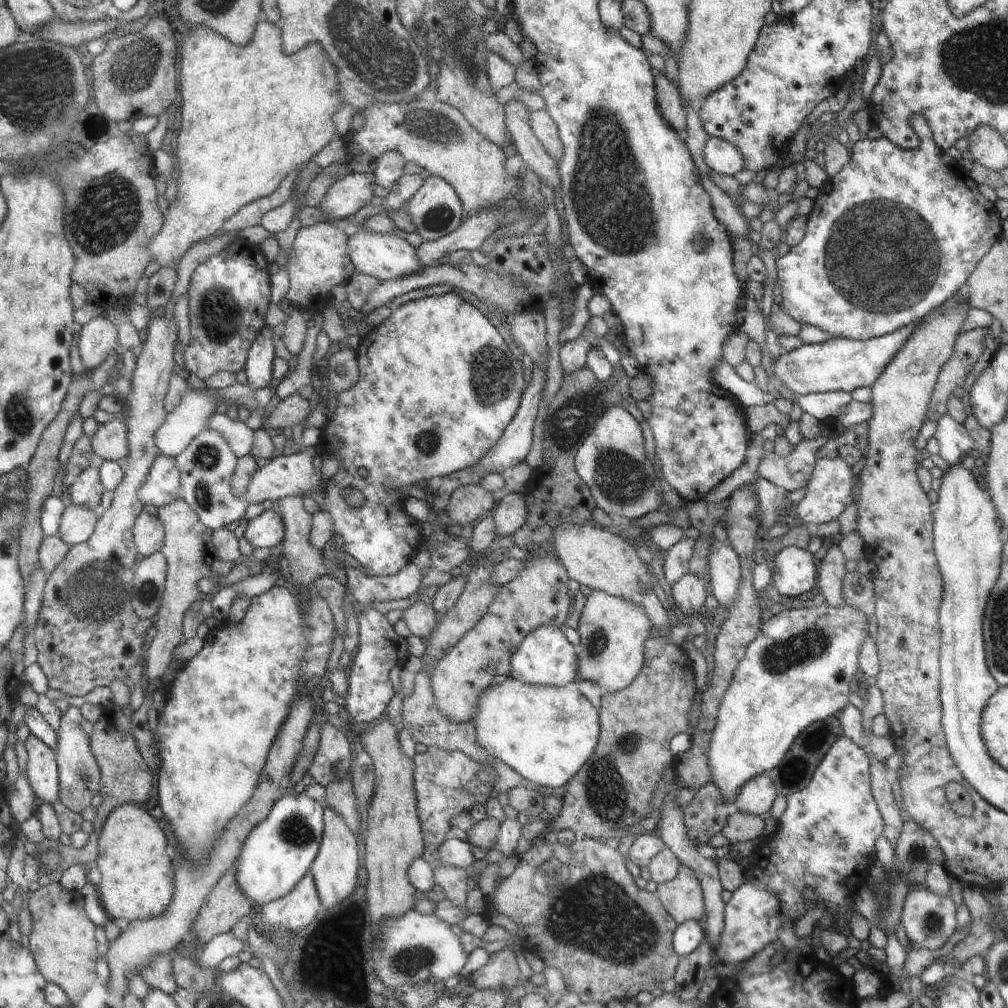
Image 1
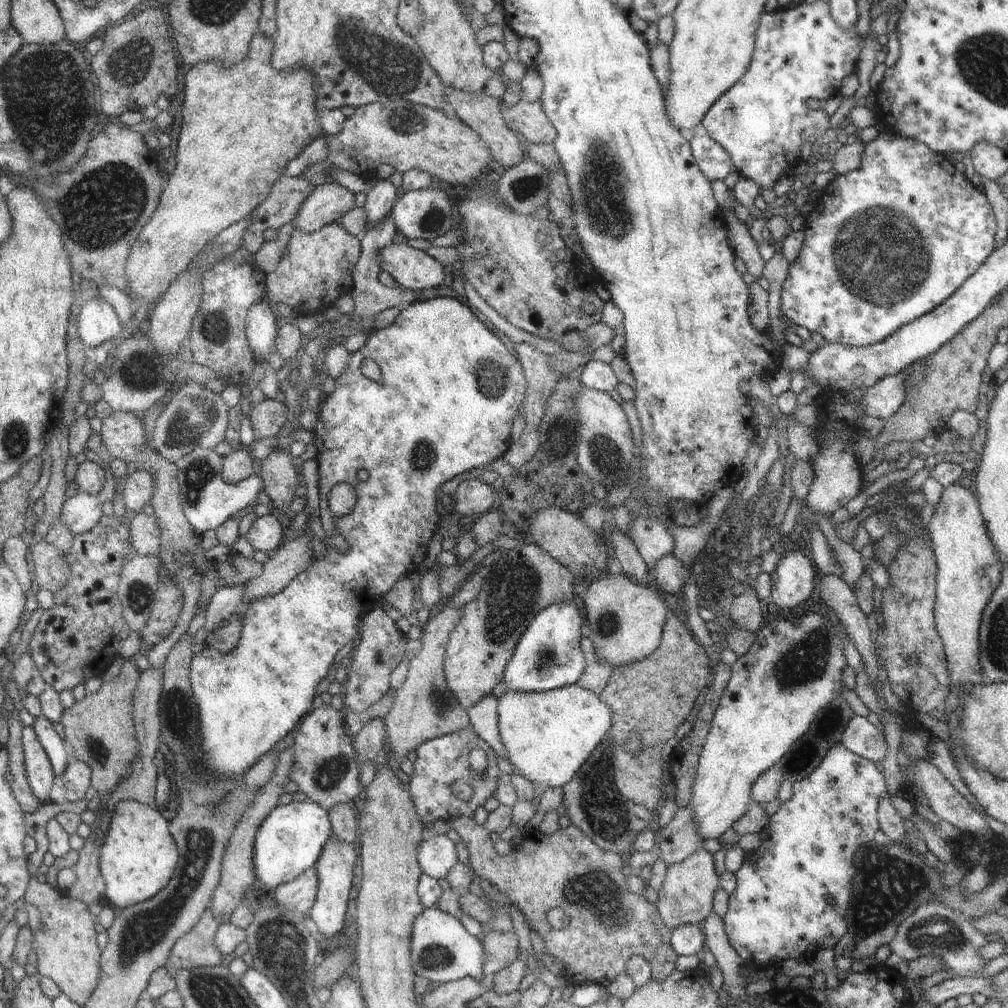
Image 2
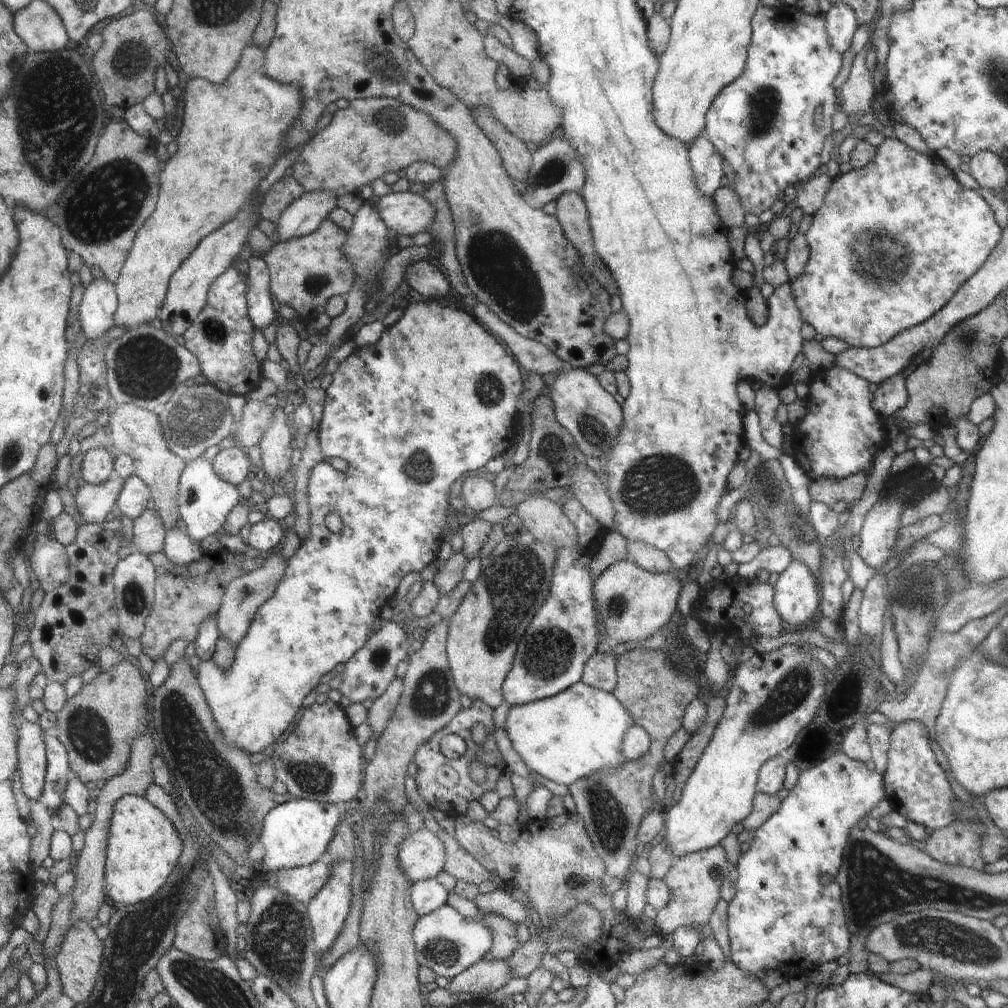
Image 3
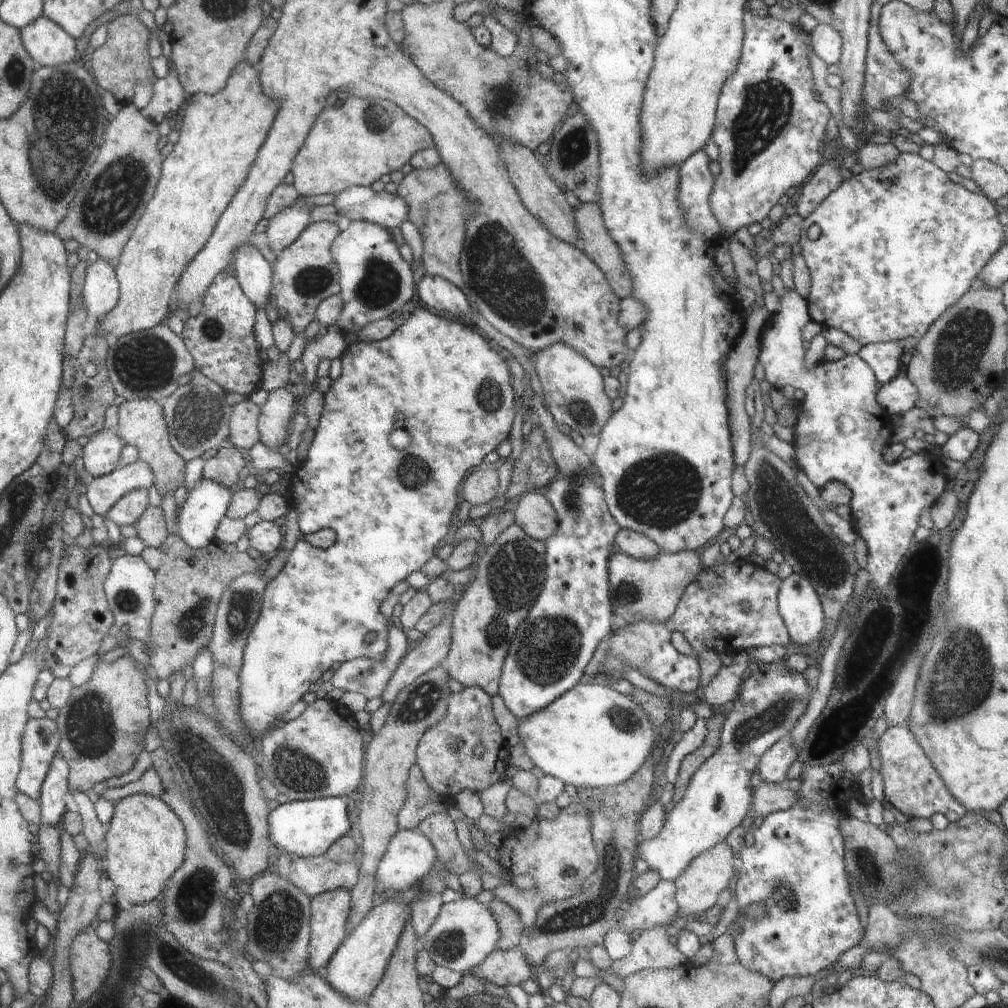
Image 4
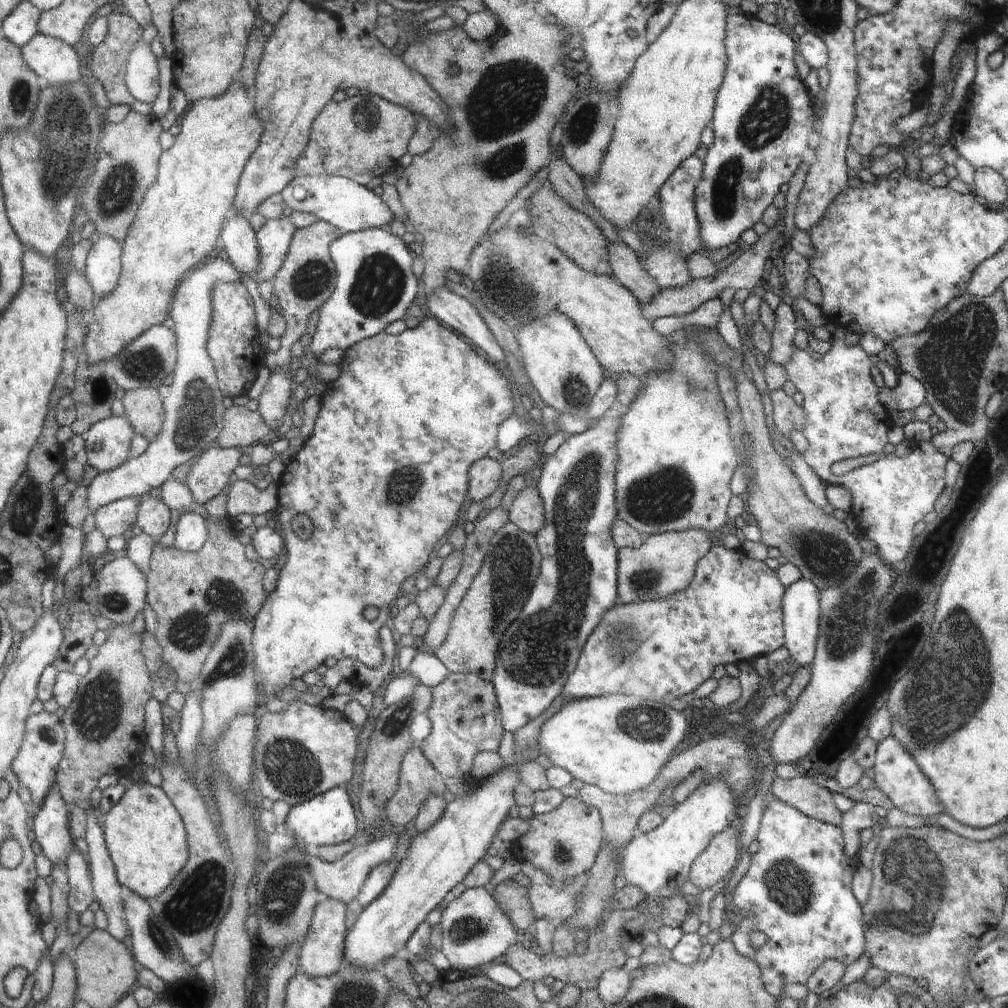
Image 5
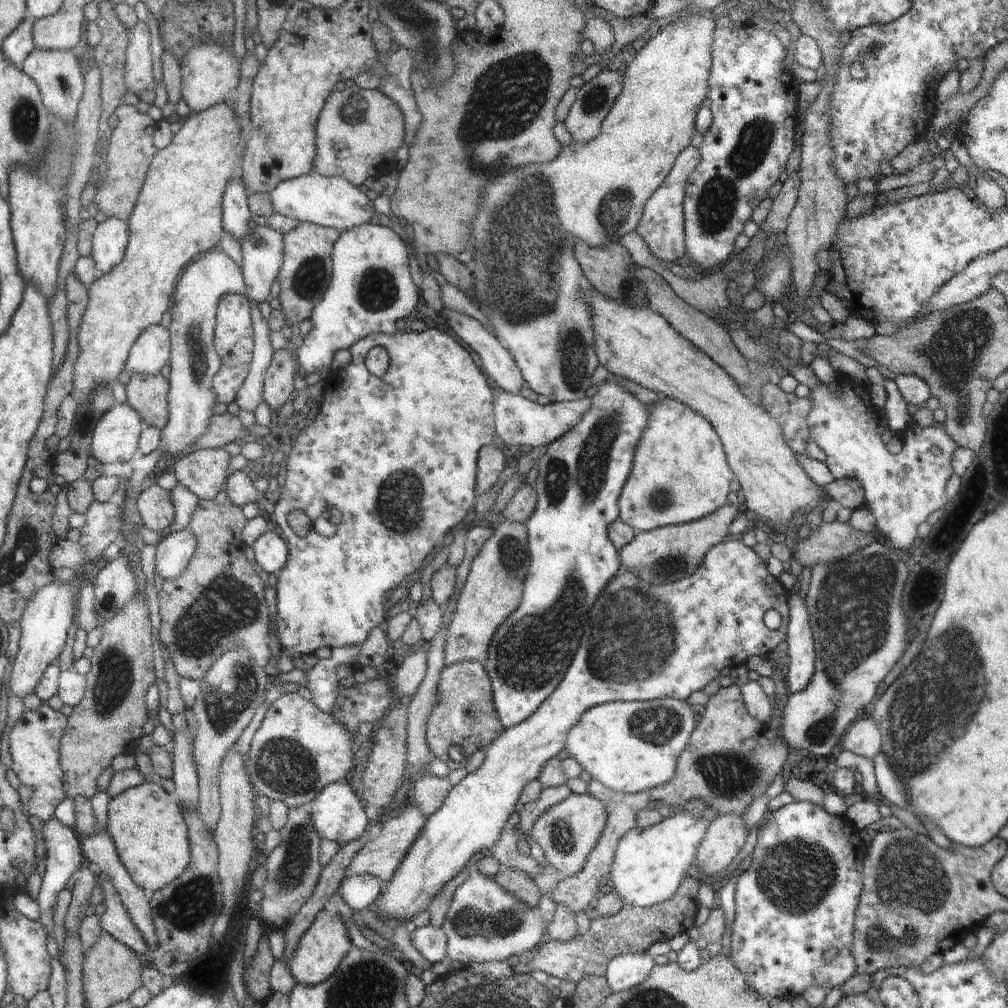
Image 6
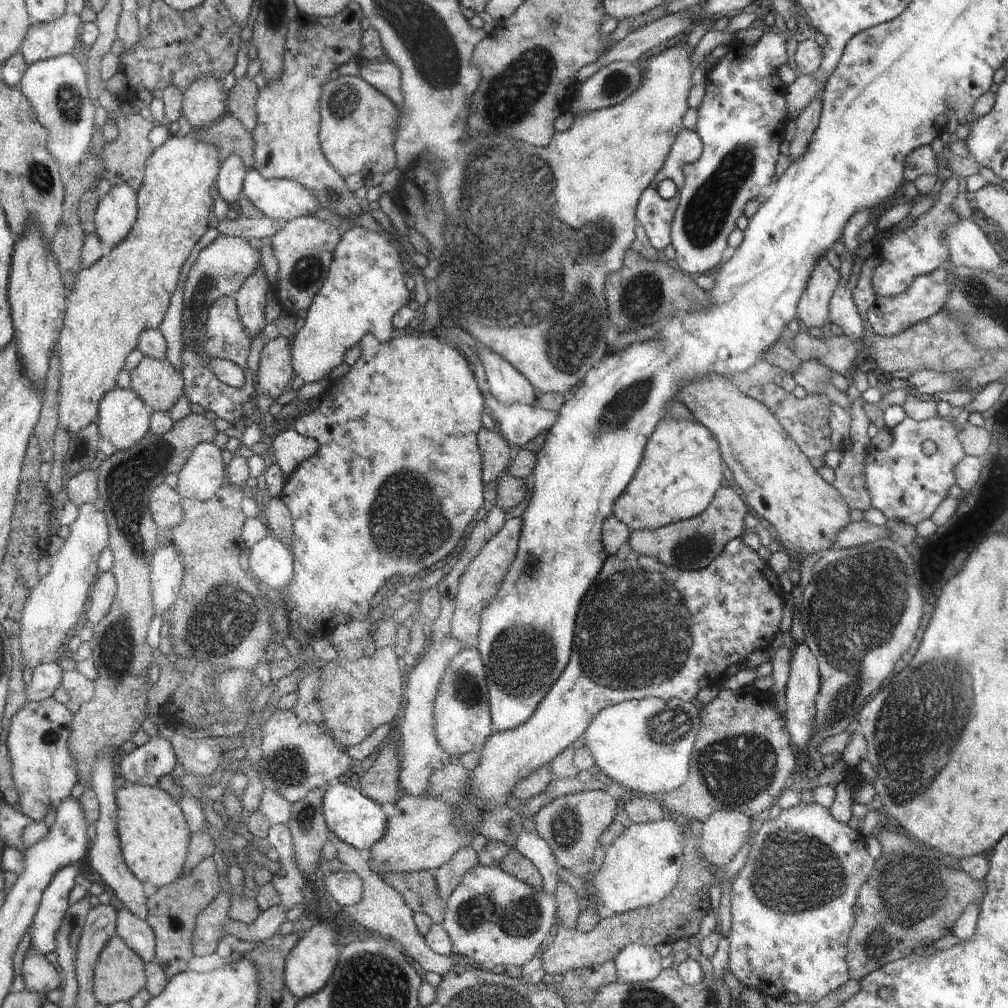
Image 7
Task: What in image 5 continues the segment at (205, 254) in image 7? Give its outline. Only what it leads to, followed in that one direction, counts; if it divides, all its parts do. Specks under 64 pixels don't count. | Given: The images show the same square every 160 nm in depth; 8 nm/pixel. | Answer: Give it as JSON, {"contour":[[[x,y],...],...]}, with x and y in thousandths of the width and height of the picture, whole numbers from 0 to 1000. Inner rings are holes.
{"contour":[[[212,257],[202,260],[194,268],[189,269],[179,280],[178,288],[174,294],[174,300],[170,306],[171,317],[173,317],[173,326],[176,335],[176,358],[171,372],[171,381],[165,384],[163,394],[163,407],[165,414],[162,419],[159,433],[149,441],[149,444],[137,454],[129,455],[125,460],[122,460],[118,465],[99,469],[90,478],[88,483],[88,497],[93,510],[102,502],[111,500],[119,495],[127,493],[143,494],[147,492],[149,486],[159,484],[169,473],[173,464],[177,464],[179,460],[187,458],[188,454],[197,452],[206,446],[206,444],[214,441],[214,437],[218,435],[218,423],[220,419],[220,409],[222,409],[222,401],[220,401],[220,391],[216,389],[217,378],[214,371],[213,360],[205,348],[206,328],[208,327],[210,317],[210,295],[209,290],[213,286],[213,282],[220,280],[238,279],[238,270],[225,257]]]}

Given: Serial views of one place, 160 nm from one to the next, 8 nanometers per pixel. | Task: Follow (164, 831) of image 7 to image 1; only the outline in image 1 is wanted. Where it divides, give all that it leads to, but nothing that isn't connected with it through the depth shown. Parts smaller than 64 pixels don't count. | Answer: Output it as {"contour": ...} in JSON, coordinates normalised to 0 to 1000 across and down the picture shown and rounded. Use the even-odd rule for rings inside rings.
{"contour":[[[125,797],[113,803],[101,827],[98,831],[98,850],[95,858],[100,864],[100,875],[97,878],[98,888],[102,892],[103,903],[107,910],[113,914],[117,911],[125,911],[129,915],[148,914],[163,910],[170,899],[171,883],[169,883],[169,873],[171,873],[171,855],[165,845],[164,825],[159,823],[159,814],[147,804],[139,802],[136,797]]]}

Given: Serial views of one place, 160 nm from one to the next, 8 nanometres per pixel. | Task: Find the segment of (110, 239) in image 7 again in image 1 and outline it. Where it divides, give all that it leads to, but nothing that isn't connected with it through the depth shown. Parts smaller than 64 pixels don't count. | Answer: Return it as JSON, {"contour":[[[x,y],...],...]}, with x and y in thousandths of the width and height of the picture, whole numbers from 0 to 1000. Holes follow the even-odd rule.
{"contour":[[[105,312],[94,313],[81,324],[78,347],[85,368],[92,370],[99,365],[111,347],[119,347],[117,323],[107,317]]]}

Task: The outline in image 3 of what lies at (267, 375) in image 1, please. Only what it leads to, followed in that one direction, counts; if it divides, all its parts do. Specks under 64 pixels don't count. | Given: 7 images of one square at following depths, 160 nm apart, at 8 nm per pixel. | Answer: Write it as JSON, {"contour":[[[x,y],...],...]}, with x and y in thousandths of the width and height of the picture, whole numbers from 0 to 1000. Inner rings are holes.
{"contour":[[[248,254],[246,264],[245,309],[248,310],[250,323],[262,330],[276,312],[269,296],[267,267],[259,254]]]}

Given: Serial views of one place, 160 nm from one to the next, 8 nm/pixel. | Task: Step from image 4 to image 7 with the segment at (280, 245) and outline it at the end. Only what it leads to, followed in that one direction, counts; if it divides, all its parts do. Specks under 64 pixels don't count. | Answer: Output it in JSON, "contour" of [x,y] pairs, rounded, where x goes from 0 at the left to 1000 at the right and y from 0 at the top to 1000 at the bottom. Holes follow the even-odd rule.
{"contour":[[[258,265],[232,292],[238,319],[241,319],[246,329],[250,329],[250,335],[258,333],[262,325],[264,290],[266,290],[266,278]]]}

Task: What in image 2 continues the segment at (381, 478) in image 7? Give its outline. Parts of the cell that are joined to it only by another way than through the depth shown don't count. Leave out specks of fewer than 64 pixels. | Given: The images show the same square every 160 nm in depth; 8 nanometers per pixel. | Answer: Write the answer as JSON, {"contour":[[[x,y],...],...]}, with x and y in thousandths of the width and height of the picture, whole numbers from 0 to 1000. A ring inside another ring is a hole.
{"contour":[[[433,295],[420,299],[411,299],[399,308],[392,318],[385,324],[380,326],[370,325],[365,331],[361,342],[352,350],[348,350],[346,362],[342,368],[332,377],[331,387],[322,395],[321,401],[318,403],[317,409],[314,411],[314,418],[310,425],[312,430],[311,439],[314,444],[314,457],[316,464],[316,504],[317,516],[319,516],[321,528],[324,528],[325,534],[329,530],[337,529],[341,532],[347,546],[345,550],[336,550],[332,543],[322,541],[324,548],[319,556],[311,554],[307,563],[298,569],[295,569],[280,587],[273,590],[266,590],[260,593],[248,596],[244,603],[239,608],[239,632],[234,643],[228,647],[219,648],[212,641],[203,641],[201,645],[192,650],[188,660],[188,675],[190,688],[197,702],[198,711],[198,732],[197,746],[200,748],[201,757],[199,762],[206,764],[210,770],[218,773],[227,773],[228,775],[237,775],[241,768],[249,762],[250,759],[260,754],[263,748],[268,747],[277,734],[280,734],[287,726],[296,720],[298,713],[302,708],[308,706],[310,694],[313,692],[313,681],[321,675],[321,671],[327,665],[327,659],[333,653],[333,647],[337,643],[341,643],[351,631],[355,630],[353,621],[358,619],[359,611],[355,609],[363,609],[367,603],[371,603],[373,595],[377,595],[375,591],[381,591],[383,587],[393,579],[395,573],[400,574],[403,569],[409,569],[415,566],[415,563],[425,550],[425,538],[429,536],[431,528],[435,526],[436,510],[433,508],[433,494],[435,494],[435,486],[442,476],[448,476],[450,472],[458,470],[458,468],[470,468],[470,464],[480,465],[480,460],[485,460],[494,454],[500,452],[500,448],[506,444],[506,429],[508,429],[508,421],[510,421],[510,413],[520,397],[520,387],[522,387],[522,377],[520,377],[520,366],[516,363],[516,359],[504,349],[504,345],[496,339],[496,335],[484,325],[480,323],[474,313],[462,304],[458,302],[458,297],[450,295]],[[359,357],[371,357],[377,363],[379,369],[379,379],[369,379],[365,377],[359,367],[357,361]],[[355,466],[363,466],[367,470],[365,476],[361,478],[355,475]],[[343,478],[353,486],[353,501],[348,509],[341,511],[339,514],[327,515],[325,504],[325,492],[327,486],[337,480]]]}

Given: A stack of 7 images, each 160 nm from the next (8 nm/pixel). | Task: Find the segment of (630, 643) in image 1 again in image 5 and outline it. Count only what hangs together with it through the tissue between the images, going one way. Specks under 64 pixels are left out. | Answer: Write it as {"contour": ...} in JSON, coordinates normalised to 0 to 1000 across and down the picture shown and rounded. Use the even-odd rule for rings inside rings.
{"contour":[[[696,525],[663,527],[640,532],[639,535],[634,545],[613,543],[613,595],[621,601],[639,596],[656,596],[683,584],[689,573],[692,558],[711,538],[709,533]]]}

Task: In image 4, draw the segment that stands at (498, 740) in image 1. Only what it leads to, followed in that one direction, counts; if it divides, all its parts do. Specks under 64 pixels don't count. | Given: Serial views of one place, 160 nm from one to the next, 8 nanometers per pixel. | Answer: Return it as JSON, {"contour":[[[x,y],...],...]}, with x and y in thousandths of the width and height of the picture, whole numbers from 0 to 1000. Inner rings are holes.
{"contour":[[[589,676],[574,677],[569,684],[563,685],[546,699],[513,714],[517,738],[529,760],[536,762],[540,768],[549,770],[560,778],[567,778],[573,783],[582,780],[611,780],[633,766],[638,756],[646,750],[654,724],[634,697],[605,683]]]}

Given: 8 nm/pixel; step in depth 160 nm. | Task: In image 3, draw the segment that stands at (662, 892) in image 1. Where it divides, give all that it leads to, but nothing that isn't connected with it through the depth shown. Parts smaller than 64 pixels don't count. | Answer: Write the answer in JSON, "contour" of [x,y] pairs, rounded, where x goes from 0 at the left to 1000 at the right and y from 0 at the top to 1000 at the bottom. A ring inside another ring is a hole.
{"contour":[[[716,839],[681,847],[679,851],[672,851],[658,872],[658,875],[661,875],[665,881],[666,891],[663,898],[653,904],[653,909],[651,909],[650,920],[654,927],[660,929],[670,926],[675,921],[689,919],[695,922],[701,918],[704,907],[708,905],[710,897],[715,893],[714,879],[717,879],[720,871],[724,870],[720,847]]]}

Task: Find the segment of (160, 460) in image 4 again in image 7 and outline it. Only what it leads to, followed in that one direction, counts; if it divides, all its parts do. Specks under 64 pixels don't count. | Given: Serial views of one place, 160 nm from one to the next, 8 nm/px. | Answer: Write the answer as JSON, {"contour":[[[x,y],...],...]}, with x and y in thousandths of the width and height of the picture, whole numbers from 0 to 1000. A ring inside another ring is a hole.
{"contour":[[[144,353],[131,368],[131,386],[155,409],[169,409],[177,395],[184,391],[182,373],[166,357]]]}

